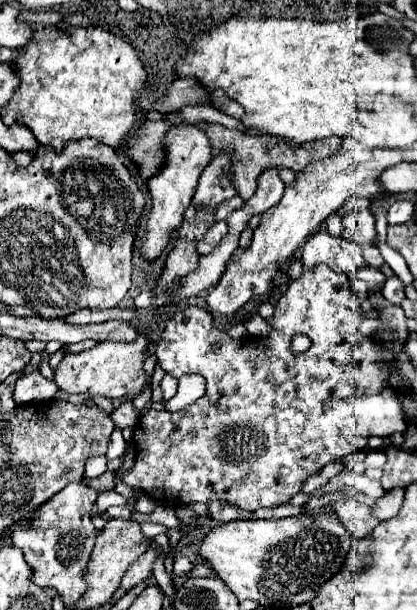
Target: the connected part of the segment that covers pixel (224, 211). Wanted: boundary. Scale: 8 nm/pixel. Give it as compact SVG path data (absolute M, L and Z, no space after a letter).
M229 198L229 200L225 200L219 208L217 208L217 214L215 214L215 218L217 220L225 220L235 208L239 208L239 206L243 206L245 202L241 200L241 198Z

